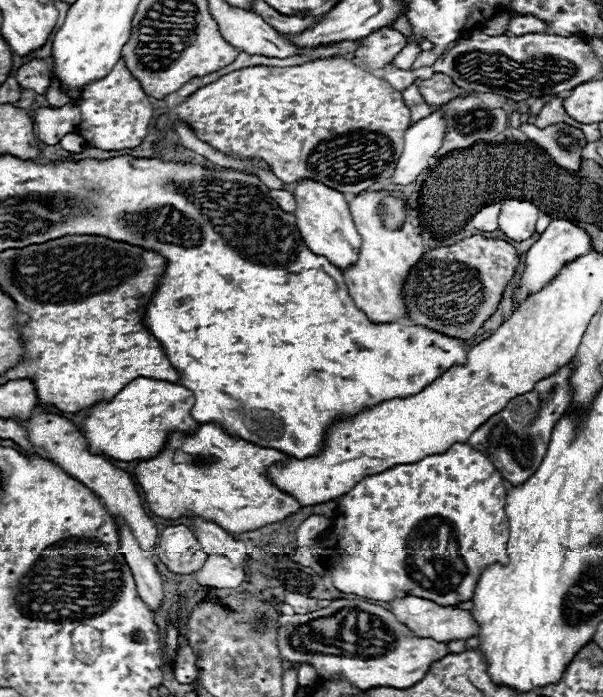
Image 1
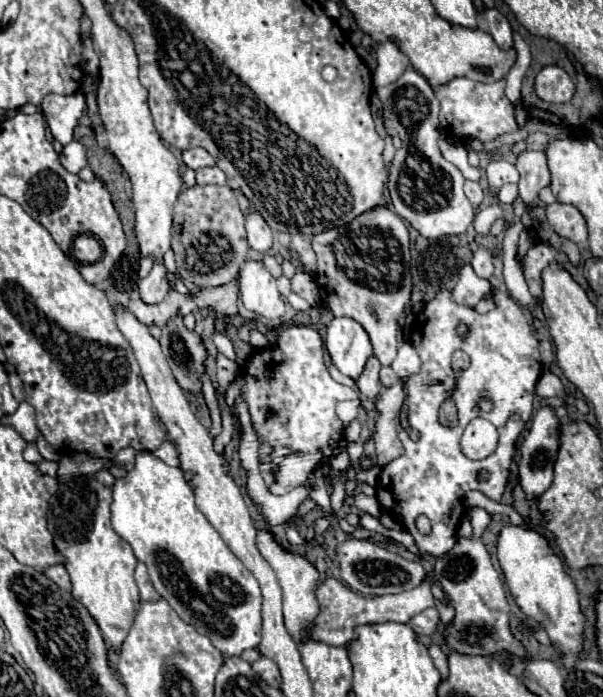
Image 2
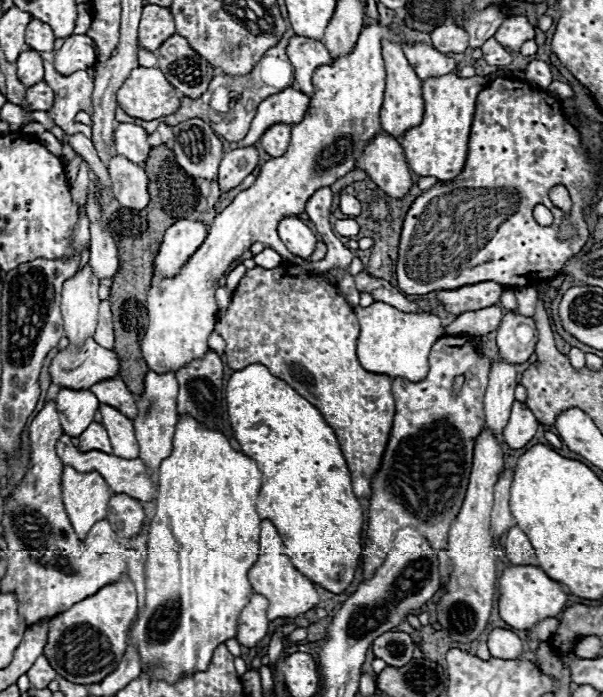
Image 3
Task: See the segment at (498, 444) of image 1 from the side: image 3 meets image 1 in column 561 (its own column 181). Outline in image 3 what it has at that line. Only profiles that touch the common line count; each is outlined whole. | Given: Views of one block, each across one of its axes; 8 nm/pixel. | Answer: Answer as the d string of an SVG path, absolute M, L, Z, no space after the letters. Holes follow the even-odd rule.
M212 350L206 352L206 356L202 360L194 360L188 366L180 368L176 372L176 380L178 380L178 416L192 416L194 420L198 420L200 424L206 424L206 428L214 428L220 430L224 424L224 384L222 384L222 360L218 354L214 354Z

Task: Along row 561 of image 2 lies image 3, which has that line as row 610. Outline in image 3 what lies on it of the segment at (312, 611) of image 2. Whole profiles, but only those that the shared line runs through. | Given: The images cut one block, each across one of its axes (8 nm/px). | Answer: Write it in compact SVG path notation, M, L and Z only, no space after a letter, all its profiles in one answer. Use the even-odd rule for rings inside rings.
M262 520L260 528L262 528L260 530L260 556L258 556L256 564L248 570L248 580L256 594L262 594L268 598L268 602L270 602L268 610L266 610L268 620L294 618L298 614L306 614L310 608L314 608L318 604L318 592L314 588L314 582L292 566L274 524L268 520Z

